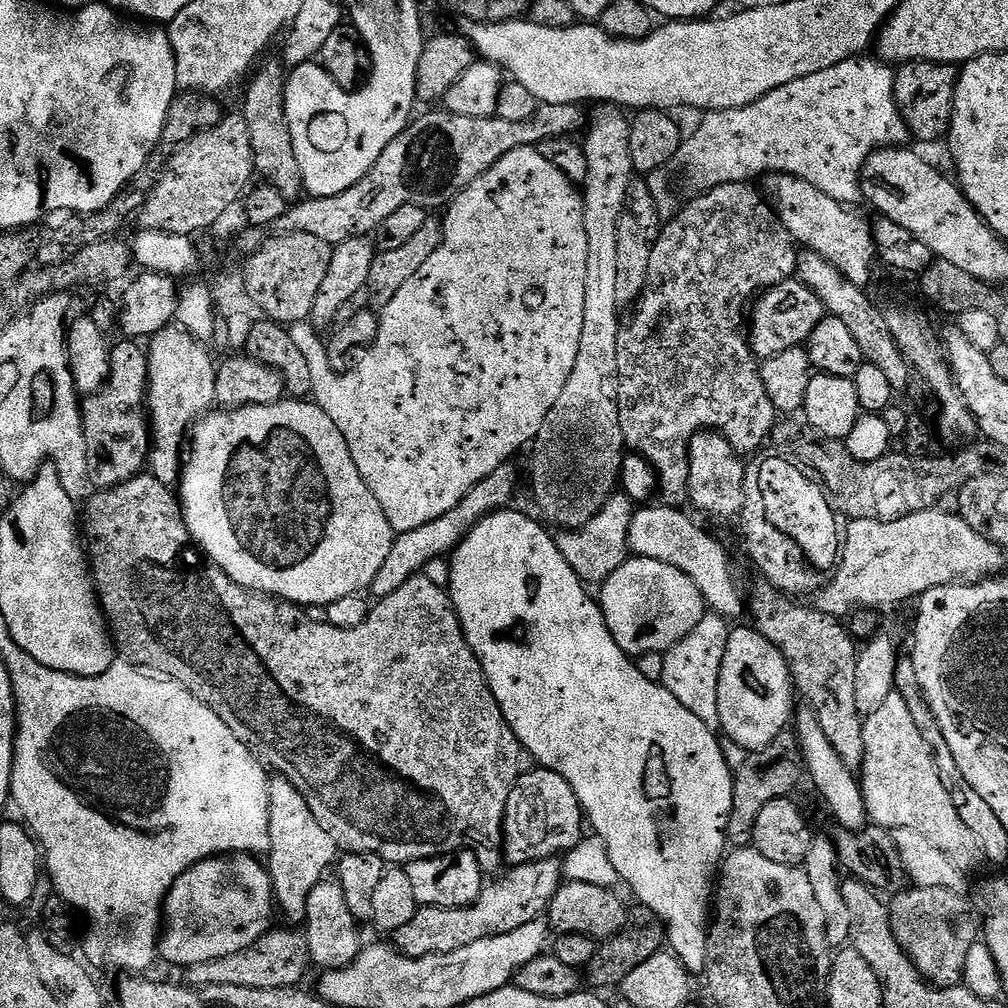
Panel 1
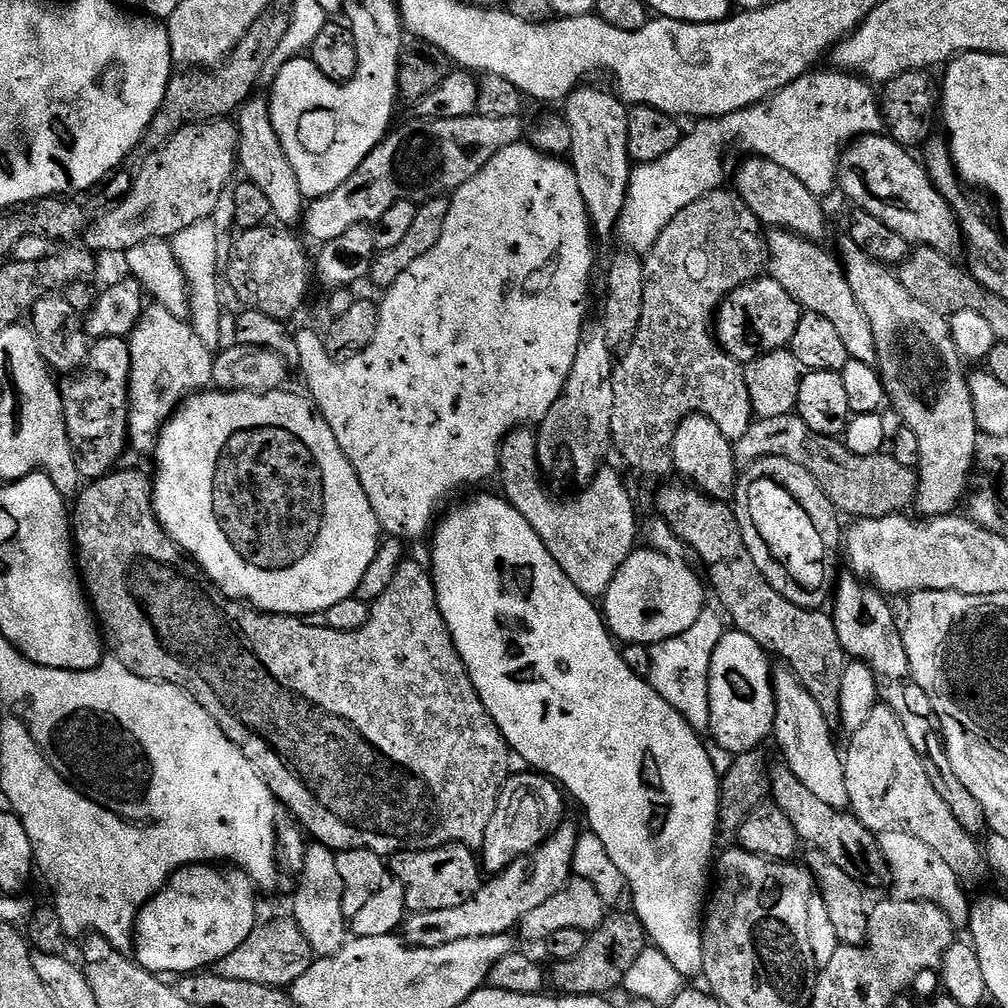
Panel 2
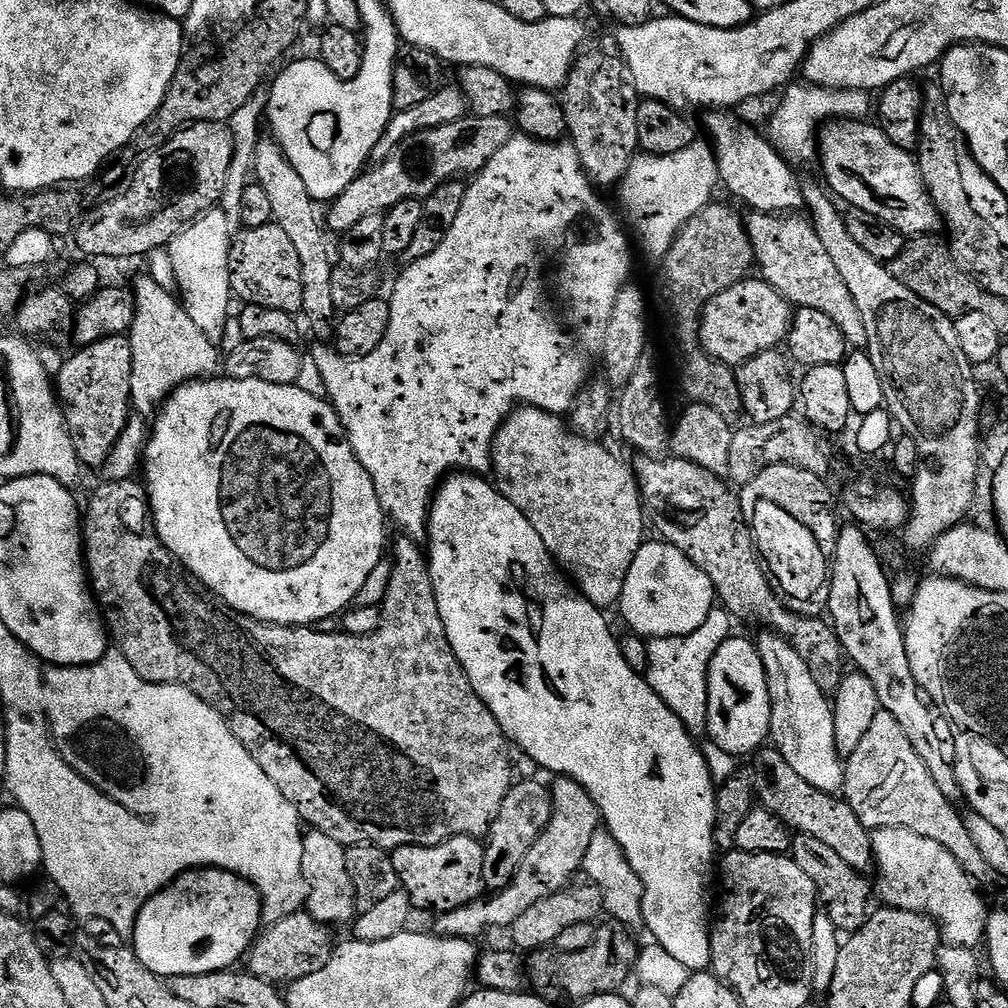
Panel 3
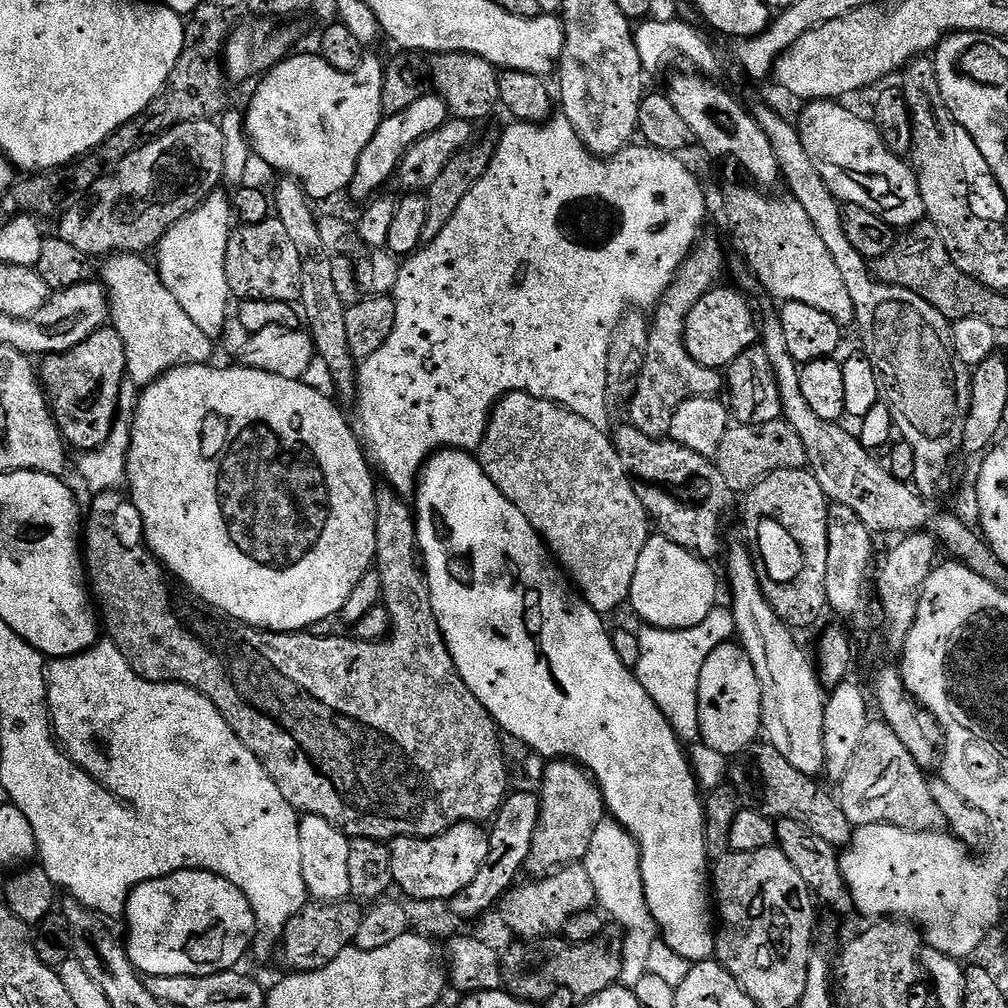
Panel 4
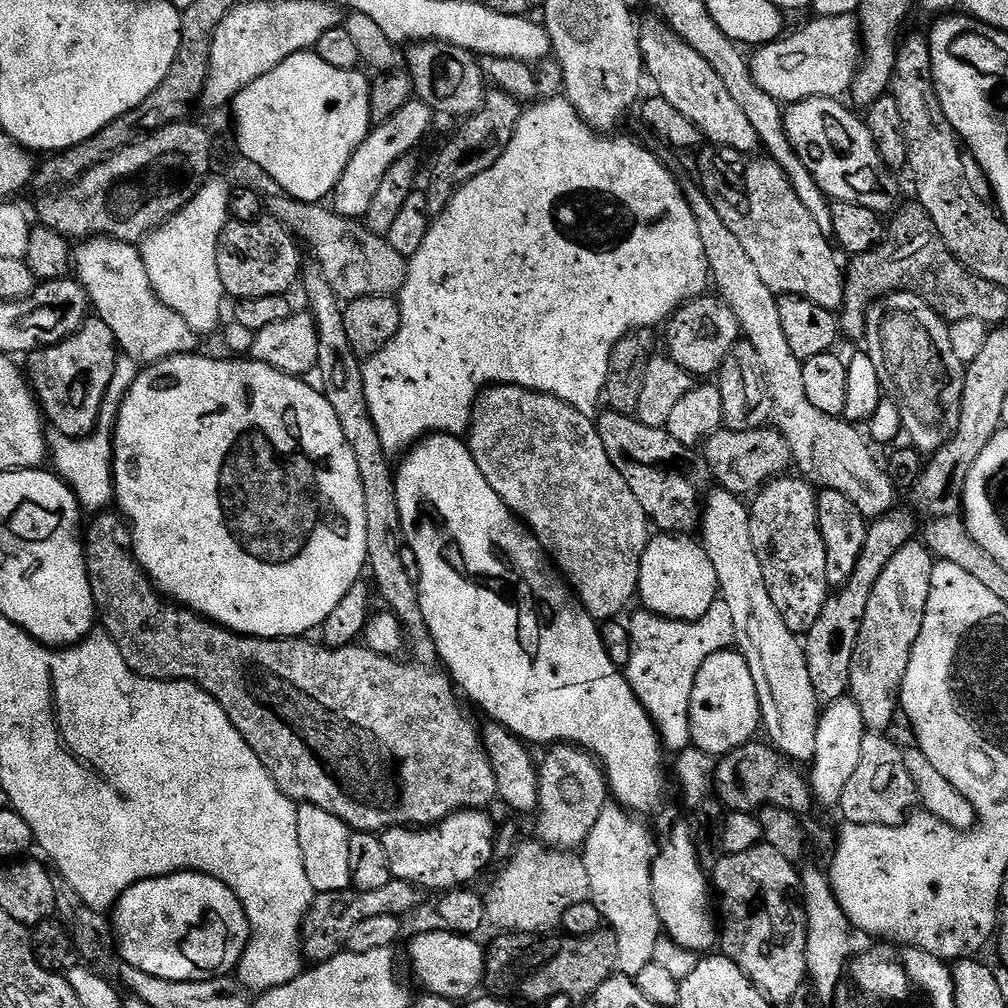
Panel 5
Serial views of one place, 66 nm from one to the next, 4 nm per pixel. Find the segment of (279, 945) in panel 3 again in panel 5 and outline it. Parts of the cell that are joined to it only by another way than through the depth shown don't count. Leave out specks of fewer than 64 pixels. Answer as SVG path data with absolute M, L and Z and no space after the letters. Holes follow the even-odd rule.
M393 878L382 886L382 890L358 892L321 892L313 899L312 908L304 916L302 929L302 951L309 961L321 964L334 958L339 952L345 951L350 933L358 922L366 918L382 918L383 916L407 917L407 912L412 912L419 902L421 893L415 884L407 884Z

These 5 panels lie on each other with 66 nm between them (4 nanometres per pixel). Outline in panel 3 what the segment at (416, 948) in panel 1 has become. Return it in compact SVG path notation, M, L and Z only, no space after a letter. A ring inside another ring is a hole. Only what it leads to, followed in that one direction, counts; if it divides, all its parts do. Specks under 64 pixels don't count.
M556 776L553 781L550 784L550 822L542 830L526 858L522 858L518 870L512 875L512 881L506 887L493 891L489 895L492 897L485 904L473 902L449 912L439 913L435 917L435 935L475 941L476 936L490 931L491 928L511 929L512 923L522 918L522 914L526 914L530 906L542 902L542 898L552 896L553 893L560 892L573 883L572 875L583 869L586 850L590 850L590 841L594 839L594 834L601 831L602 821L594 798L590 798L590 794L581 784L574 782L569 776Z

